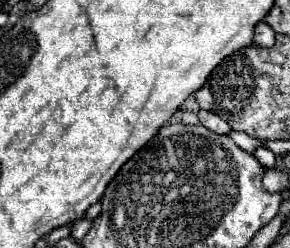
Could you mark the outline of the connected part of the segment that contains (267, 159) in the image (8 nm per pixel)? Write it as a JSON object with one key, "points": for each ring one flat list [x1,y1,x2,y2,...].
{"points":[[264,143,256,147,254,155,262,161,262,165,264,165,264,167,268,167,268,169,272,169,272,167,274,167,274,153,272,153]]}

